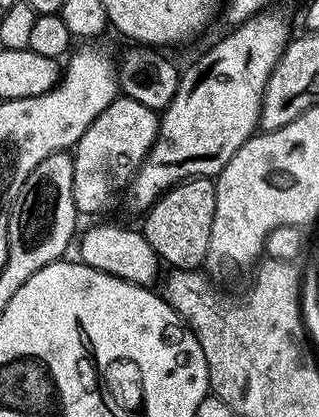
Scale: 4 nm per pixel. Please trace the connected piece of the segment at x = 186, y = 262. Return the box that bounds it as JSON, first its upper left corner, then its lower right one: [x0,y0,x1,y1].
[143,178,216,271]

